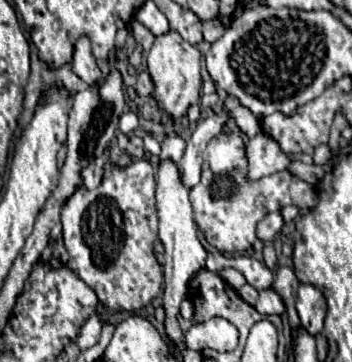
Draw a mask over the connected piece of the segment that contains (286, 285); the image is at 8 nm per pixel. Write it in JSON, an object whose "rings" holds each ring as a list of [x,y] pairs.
{"rings":[[[278,268],[278,274],[274,278],[272,288],[282,296],[284,304],[286,304],[286,310],[288,310],[288,320],[290,320],[290,328],[294,332],[294,328],[298,328],[300,324],[300,318],[298,318],[298,312],[294,308],[294,302],[296,302],[296,290],[298,290],[300,282],[294,274],[292,268]]]}

